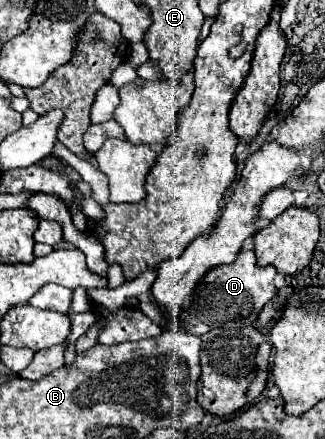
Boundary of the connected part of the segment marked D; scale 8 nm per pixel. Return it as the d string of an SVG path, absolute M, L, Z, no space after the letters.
M239 250L233 264L211 268L193 290L191 312L197 320L211 328L241 328L253 324L261 308L277 294L273 284L277 270L273 266L259 266L253 250Z

